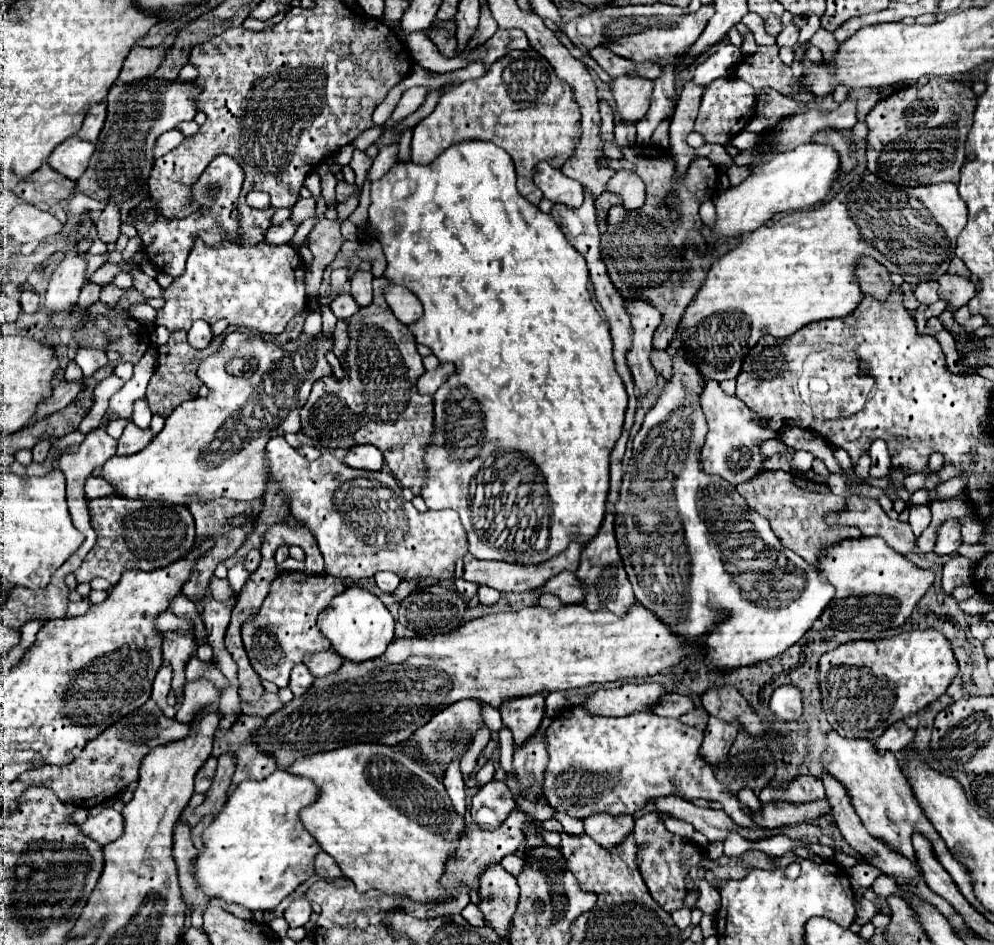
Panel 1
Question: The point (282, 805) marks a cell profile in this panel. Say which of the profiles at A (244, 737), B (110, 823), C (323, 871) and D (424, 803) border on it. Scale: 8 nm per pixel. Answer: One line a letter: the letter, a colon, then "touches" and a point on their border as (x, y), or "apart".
A: touches (257, 780)
B: apart
C: touches (313, 861)
D: touches (306, 806)

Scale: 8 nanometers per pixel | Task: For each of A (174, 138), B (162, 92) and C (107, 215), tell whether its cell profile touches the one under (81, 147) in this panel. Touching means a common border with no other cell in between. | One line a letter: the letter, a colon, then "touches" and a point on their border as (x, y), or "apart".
A: apart
B: touches (88, 163)
C: apart

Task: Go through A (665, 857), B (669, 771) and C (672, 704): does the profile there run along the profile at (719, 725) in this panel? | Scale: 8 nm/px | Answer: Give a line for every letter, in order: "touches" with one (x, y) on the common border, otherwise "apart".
A: apart
B: touches (701, 754)
C: apart

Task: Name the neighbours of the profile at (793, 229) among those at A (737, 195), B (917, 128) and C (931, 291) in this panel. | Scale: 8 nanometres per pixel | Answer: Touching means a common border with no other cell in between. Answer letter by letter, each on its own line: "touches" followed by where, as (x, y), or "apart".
A: touches (805, 209)
B: touches (910, 185)
C: touches (924, 281)

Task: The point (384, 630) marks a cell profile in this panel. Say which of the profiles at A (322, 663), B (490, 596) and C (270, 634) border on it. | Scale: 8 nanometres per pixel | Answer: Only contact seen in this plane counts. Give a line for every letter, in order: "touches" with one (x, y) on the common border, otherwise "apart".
A: touches (337, 653)
B: apart
C: touches (320, 613)

